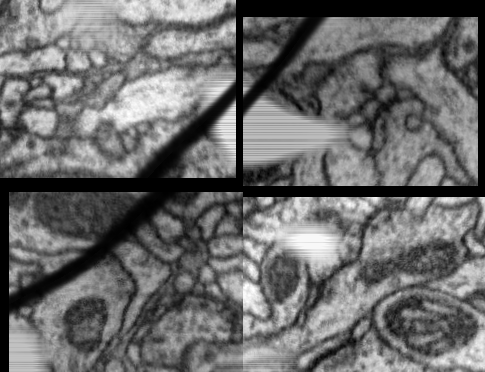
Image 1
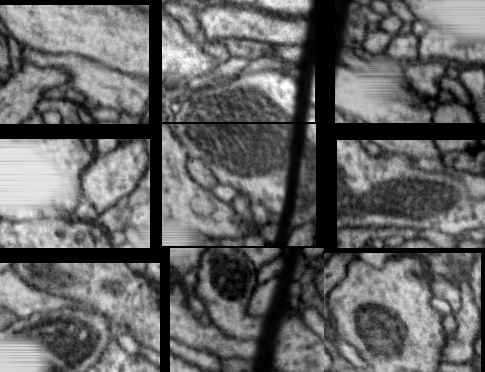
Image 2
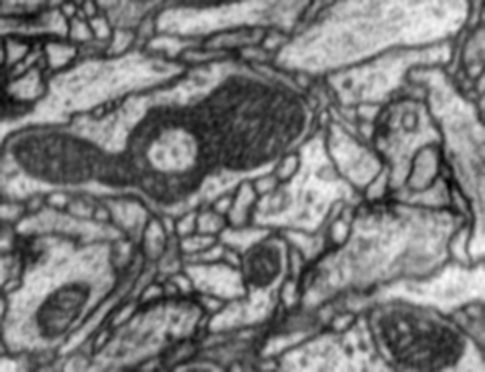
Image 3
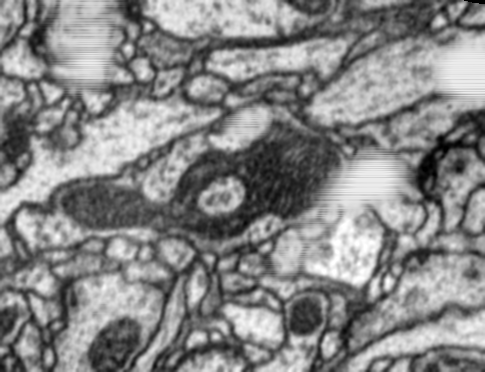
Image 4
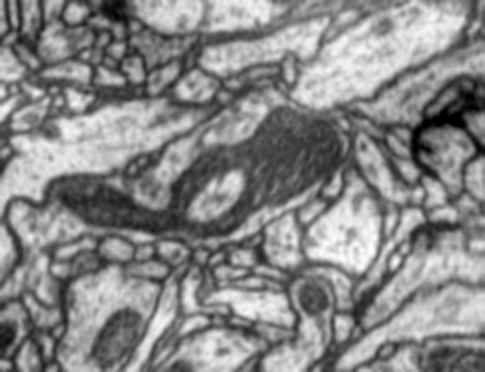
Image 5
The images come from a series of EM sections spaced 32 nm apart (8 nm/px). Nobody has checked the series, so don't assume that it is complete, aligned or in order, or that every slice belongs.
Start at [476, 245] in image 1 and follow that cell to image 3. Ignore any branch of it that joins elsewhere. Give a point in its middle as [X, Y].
[457, 246]

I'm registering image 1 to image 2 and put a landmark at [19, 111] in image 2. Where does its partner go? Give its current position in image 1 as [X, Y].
[446, 113]

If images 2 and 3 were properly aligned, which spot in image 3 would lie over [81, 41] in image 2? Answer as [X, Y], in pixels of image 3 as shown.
[397, 32]

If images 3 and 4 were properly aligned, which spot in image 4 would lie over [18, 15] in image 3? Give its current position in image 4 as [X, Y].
[52, 59]

